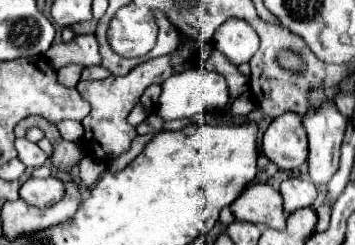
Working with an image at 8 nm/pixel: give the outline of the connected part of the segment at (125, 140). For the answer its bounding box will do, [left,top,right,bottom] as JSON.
[76,37,196,159]

